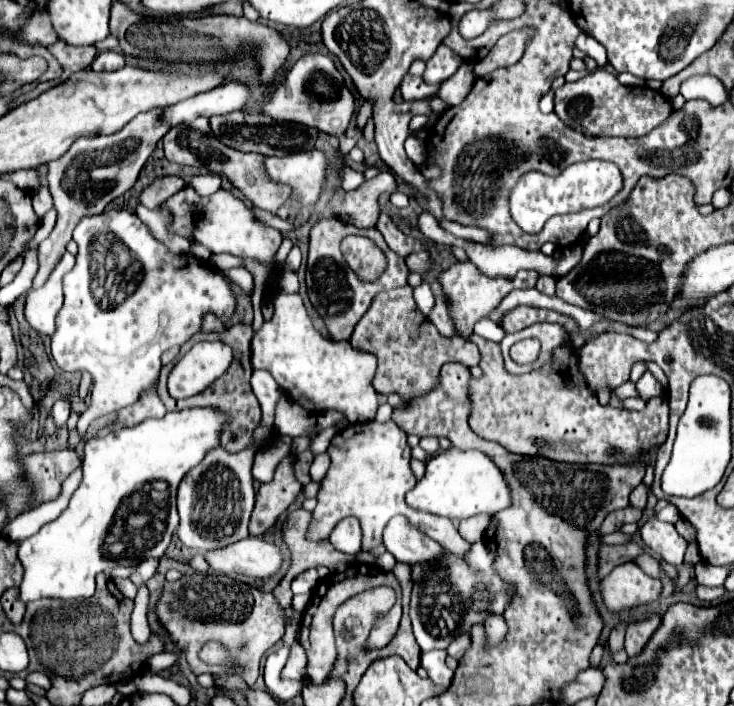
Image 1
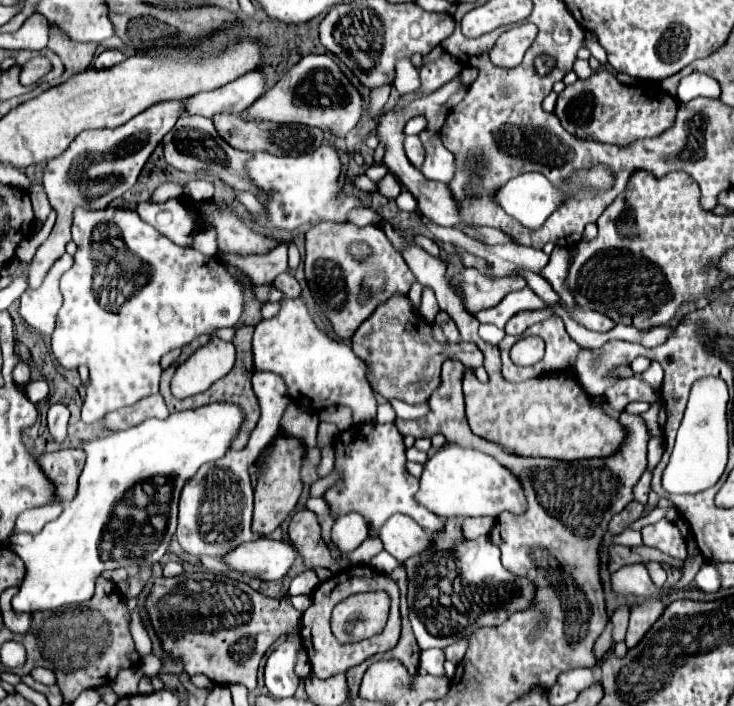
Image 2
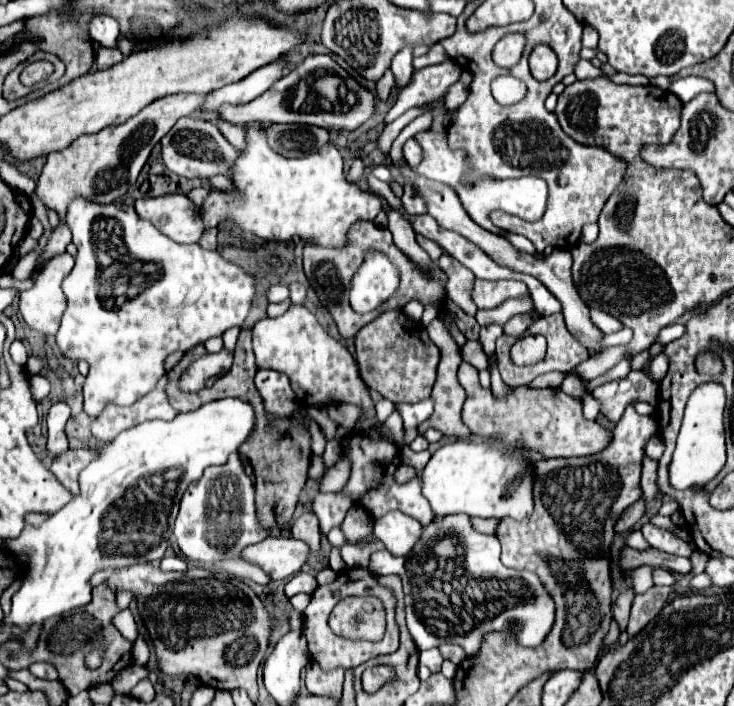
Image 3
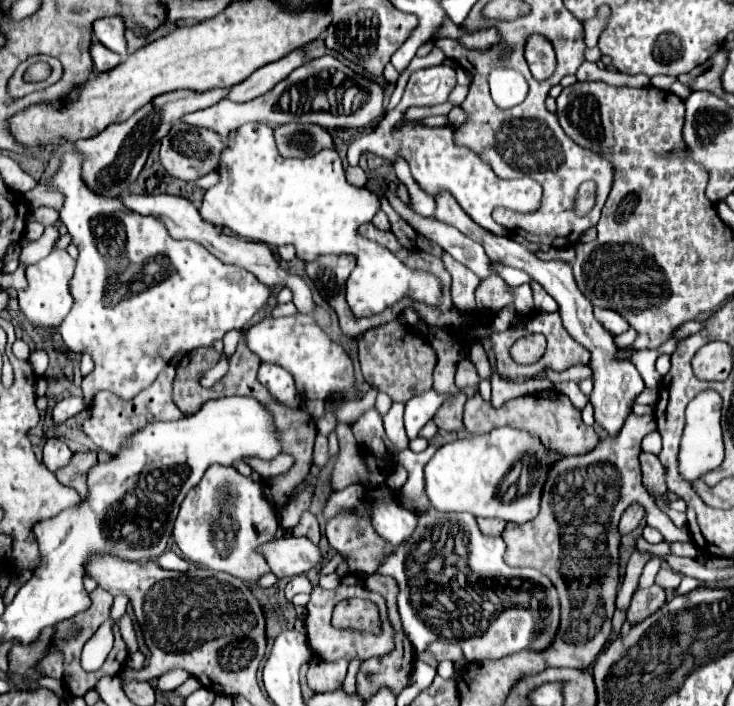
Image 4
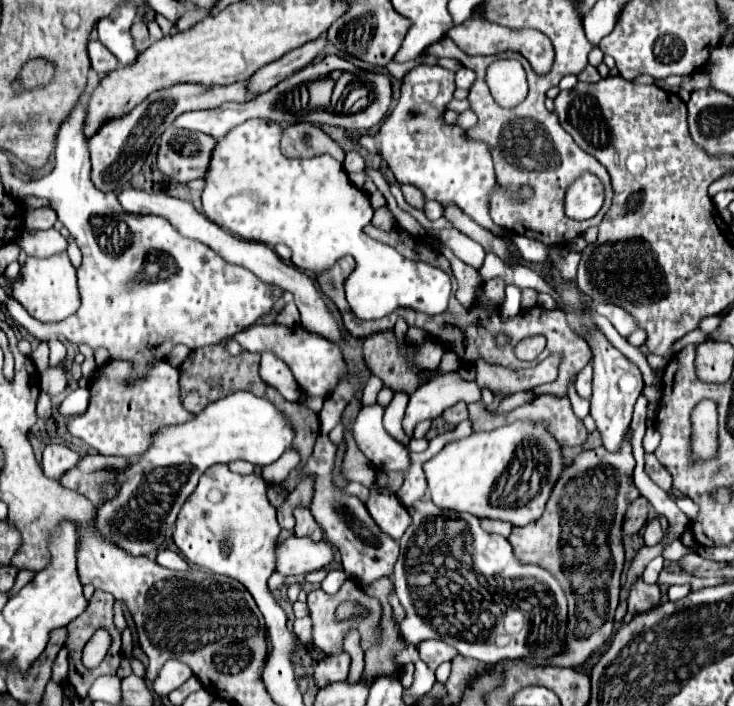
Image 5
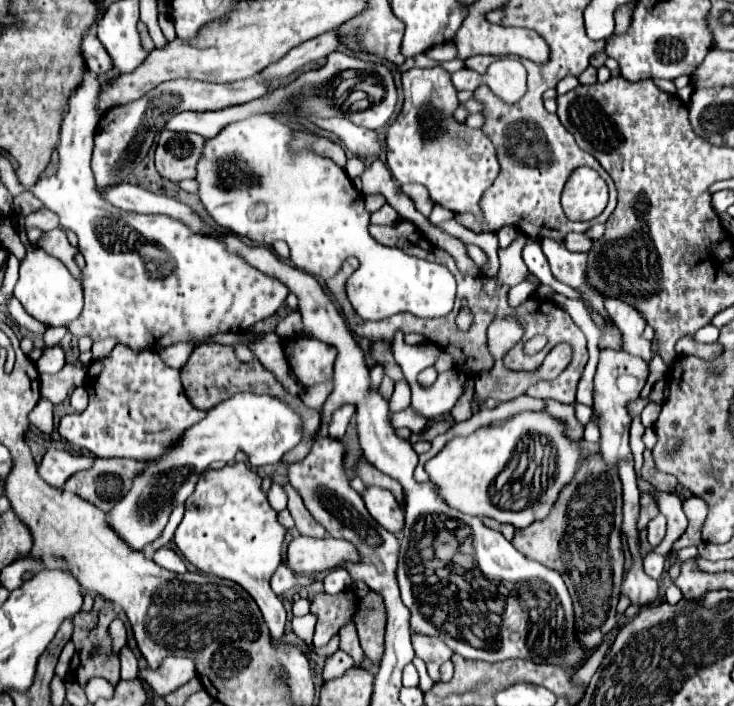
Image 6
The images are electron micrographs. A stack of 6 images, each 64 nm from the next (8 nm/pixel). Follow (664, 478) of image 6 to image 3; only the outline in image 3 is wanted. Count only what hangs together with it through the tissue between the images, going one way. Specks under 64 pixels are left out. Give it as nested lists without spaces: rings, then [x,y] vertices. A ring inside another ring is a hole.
[[[644,456],[640,480],[644,498],[656,498],[660,494],[660,490],[656,488],[656,476],[658,476],[658,462],[648,458],[648,456]]]

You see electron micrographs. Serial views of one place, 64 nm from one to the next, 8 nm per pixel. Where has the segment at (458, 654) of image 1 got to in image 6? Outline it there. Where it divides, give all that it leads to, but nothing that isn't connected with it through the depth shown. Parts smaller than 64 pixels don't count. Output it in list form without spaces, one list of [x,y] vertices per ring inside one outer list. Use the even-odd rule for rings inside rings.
[[[412,632],[412,646],[416,650],[416,656],[420,656],[426,662],[428,674],[434,682],[440,682],[440,666],[450,660],[452,650],[438,638],[420,636]]]

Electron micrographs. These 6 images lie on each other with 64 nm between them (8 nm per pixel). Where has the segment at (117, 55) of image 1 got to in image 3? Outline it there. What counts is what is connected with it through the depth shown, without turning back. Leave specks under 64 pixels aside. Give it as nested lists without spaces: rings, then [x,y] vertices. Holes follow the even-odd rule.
[[[104,46],[96,48],[96,70],[106,70],[106,68],[110,68],[122,60],[124,60],[124,56],[120,50],[104,48]]]

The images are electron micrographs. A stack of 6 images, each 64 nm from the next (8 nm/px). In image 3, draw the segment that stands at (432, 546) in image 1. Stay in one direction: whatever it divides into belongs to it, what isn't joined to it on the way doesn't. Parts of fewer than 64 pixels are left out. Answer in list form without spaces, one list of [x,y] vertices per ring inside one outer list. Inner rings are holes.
[[[400,510],[386,512],[374,520],[374,536],[396,556],[406,556],[412,550],[420,530],[422,524]]]

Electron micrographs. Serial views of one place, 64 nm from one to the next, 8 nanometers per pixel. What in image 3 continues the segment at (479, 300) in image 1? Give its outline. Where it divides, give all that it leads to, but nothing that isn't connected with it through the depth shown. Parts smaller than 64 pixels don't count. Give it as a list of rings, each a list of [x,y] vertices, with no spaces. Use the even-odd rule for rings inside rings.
[[[476,280],[472,290],[472,300],[476,306],[496,308],[508,298],[522,298],[528,290],[524,290],[524,282],[516,280]]]

